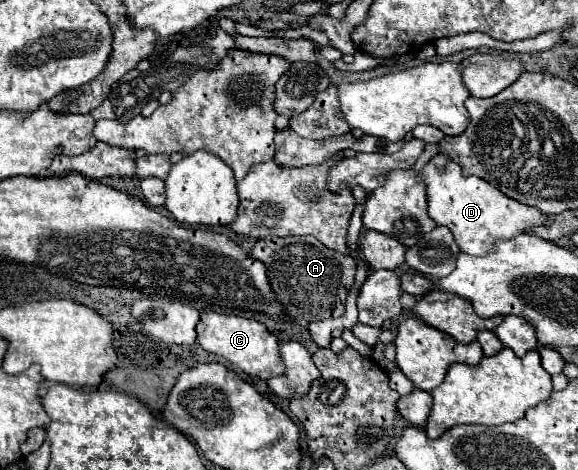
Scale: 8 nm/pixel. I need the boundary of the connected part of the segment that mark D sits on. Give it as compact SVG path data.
M437 154L423 166L421 172L415 172L419 182L423 182L427 192L427 212L435 220L435 224L447 226L461 252L481 256L491 252L491 244L495 238L513 238L531 226L545 224L545 216L527 204L515 202L499 192L495 186L487 184L479 176L465 176L461 166L455 164L449 156Z

